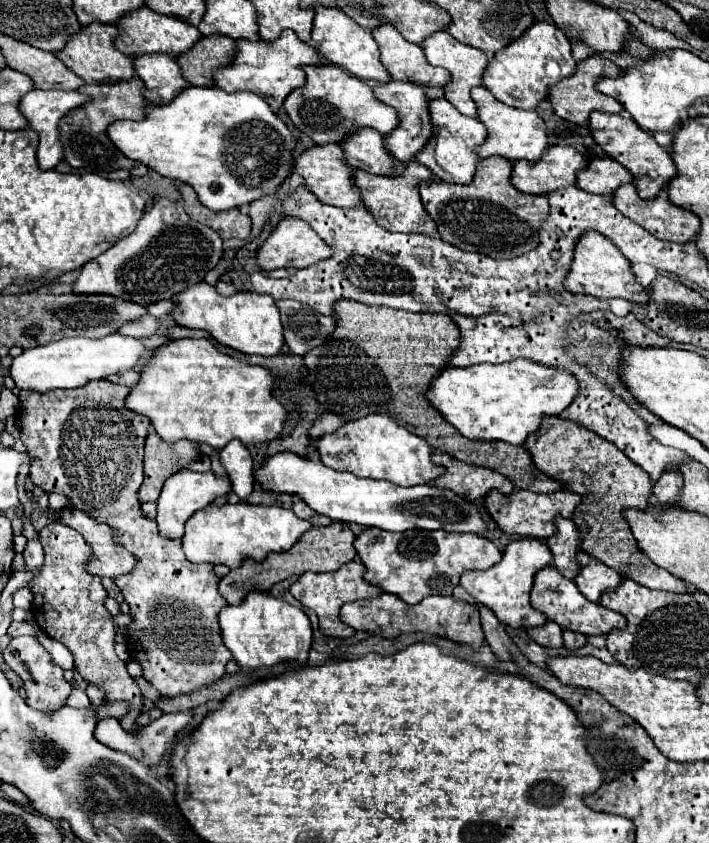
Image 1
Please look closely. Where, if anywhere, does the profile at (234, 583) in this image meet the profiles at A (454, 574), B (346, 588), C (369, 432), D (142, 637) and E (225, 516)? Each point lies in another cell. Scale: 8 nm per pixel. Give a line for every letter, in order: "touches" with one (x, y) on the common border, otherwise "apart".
A: touches (354, 548)
B: touches (327, 571)
C: apart
D: touches (220, 593)
E: touches (271, 551)

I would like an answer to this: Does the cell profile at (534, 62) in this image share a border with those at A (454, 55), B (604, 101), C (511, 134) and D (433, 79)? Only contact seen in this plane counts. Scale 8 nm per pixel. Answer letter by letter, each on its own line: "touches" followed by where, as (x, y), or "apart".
A: touches (484, 70)
B: touches (560, 80)
C: touches (502, 101)
D: apart

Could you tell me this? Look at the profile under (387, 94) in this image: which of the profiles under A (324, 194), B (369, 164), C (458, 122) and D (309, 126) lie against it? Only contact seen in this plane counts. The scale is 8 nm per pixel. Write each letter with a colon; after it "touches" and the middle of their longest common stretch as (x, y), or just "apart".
A: apart
B: touches (386, 149)
C: touches (431, 130)
D: touches (387, 105)

